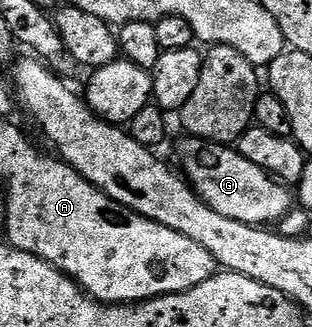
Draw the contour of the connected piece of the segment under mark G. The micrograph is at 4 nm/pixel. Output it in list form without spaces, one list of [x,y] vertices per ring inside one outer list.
[[[183,138],[179,144],[179,156],[183,159],[182,171],[187,183],[209,207],[217,210],[217,214],[225,214],[225,218],[256,226],[275,226],[293,207],[292,189],[261,170],[261,166],[253,166],[253,162],[234,147]]]

